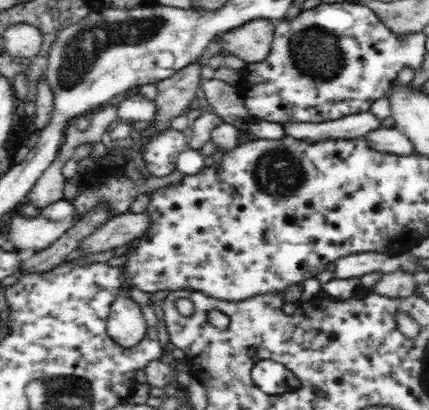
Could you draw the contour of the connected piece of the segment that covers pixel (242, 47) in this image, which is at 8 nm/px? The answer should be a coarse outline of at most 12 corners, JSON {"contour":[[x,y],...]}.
{"contour":[[251,19],[213,40],[199,59],[227,51],[245,63],[269,58],[274,21]]}

